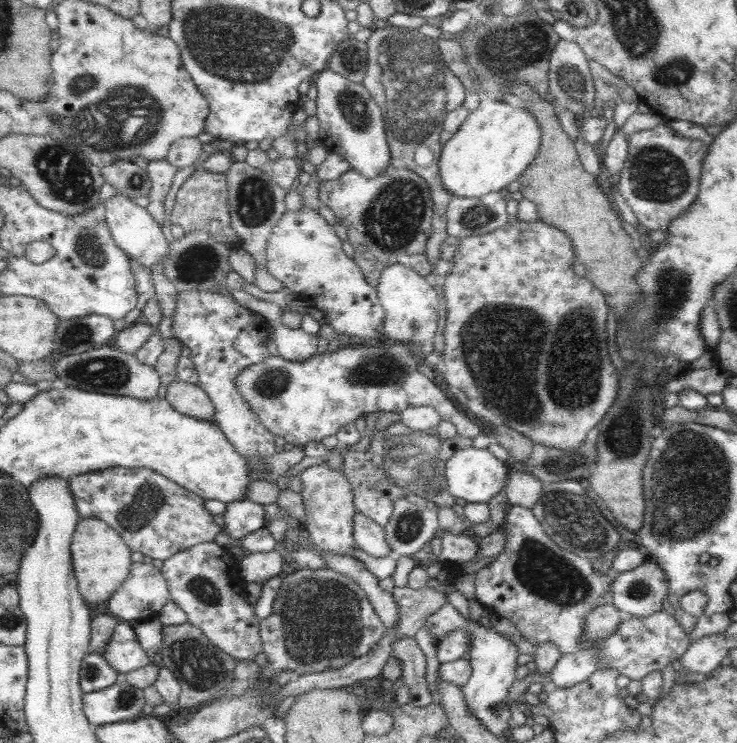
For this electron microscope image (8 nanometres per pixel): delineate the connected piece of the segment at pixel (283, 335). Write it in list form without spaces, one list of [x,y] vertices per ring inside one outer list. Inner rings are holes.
[[[285,324],[274,327],[274,342],[278,354],[293,362],[305,362],[317,354],[316,335],[307,334],[305,330],[288,328]]]

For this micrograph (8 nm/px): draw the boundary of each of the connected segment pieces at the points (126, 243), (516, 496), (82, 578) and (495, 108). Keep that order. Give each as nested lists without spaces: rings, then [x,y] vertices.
[[[118,192],[115,196],[105,200],[105,204],[106,221],[113,238],[116,239],[117,246],[128,254],[128,257],[137,259],[137,262],[149,269],[166,260],[170,253],[170,243],[165,239],[160,223],[153,218],[147,206],[139,206],[131,200],[131,197]]]
[[[510,471],[505,498],[511,505],[530,509],[541,494],[542,482],[525,471]]]
[[[81,517],[72,538],[72,555],[78,586],[84,599],[91,604],[107,602],[124,584],[132,569],[132,548],[108,522],[97,517]]]
[[[485,91],[477,95],[477,108],[465,117],[452,138],[443,143],[440,173],[453,197],[469,198],[501,191],[530,165],[539,146],[539,125],[532,114],[513,102],[489,98]]]

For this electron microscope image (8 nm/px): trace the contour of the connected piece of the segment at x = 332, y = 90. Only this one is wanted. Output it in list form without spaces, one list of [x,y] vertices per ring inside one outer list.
[[[326,69],[319,73],[316,79],[318,97],[316,100],[317,110],[315,116],[319,122],[319,140],[328,152],[338,152],[351,163],[356,171],[364,174],[367,178],[374,179],[382,175],[391,165],[395,165],[392,158],[392,149],[389,146],[387,126],[384,119],[384,111],[378,105],[376,99],[367,90],[363,83],[358,83],[336,71]]]

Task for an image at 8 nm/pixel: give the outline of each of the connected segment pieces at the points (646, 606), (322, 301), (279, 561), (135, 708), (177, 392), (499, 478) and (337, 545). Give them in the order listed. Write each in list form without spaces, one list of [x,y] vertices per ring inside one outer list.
[[[650,559],[613,577],[610,603],[622,615],[645,618],[661,610],[668,589],[666,576]]]
[[[302,205],[299,211],[287,211],[281,222],[273,229],[269,239],[267,270],[274,275],[295,298],[303,304],[309,304],[322,311],[326,317],[326,323],[338,334],[355,337],[361,342],[378,342],[384,339],[387,311],[380,300],[377,287],[365,279],[359,264],[349,258],[343,252],[343,241],[333,230],[333,225],[327,224],[327,220],[318,211]]]
[[[279,552],[250,553],[240,559],[242,577],[247,583],[264,584],[270,578],[276,577],[285,566],[285,560]]]
[[[122,678],[103,690],[84,695],[84,711],[94,725],[112,725],[133,721],[144,716],[145,694],[143,689]]]
[[[179,378],[167,385],[166,400],[175,410],[193,418],[213,421],[216,417],[216,408],[205,390]]]
[[[467,447],[455,451],[445,461],[445,478],[440,487],[454,498],[462,498],[465,502],[486,504],[501,490],[505,484],[507,470],[500,460],[487,449]]]
[[[323,462],[321,465],[311,463],[299,478],[303,484],[304,502],[307,515],[301,520],[301,524],[309,532],[313,543],[321,551],[329,551],[337,555],[350,555],[356,545],[354,537],[354,518],[358,508],[354,501],[352,482],[343,470],[331,469]]]

